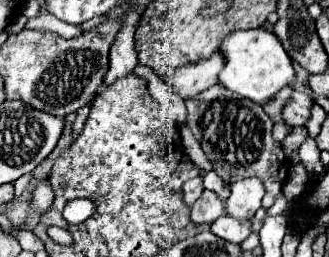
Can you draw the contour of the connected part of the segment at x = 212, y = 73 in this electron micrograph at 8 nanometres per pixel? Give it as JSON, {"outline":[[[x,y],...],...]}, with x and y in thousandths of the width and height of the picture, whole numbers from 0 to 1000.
{"outline":[[[647,210],[635,233],[593,241],[593,257],[556,257],[556,272],[538,272],[514,311],[514,335],[556,389],[581,389],[605,358],[660,327],[666,265],[678,265],[678,226]]]}

